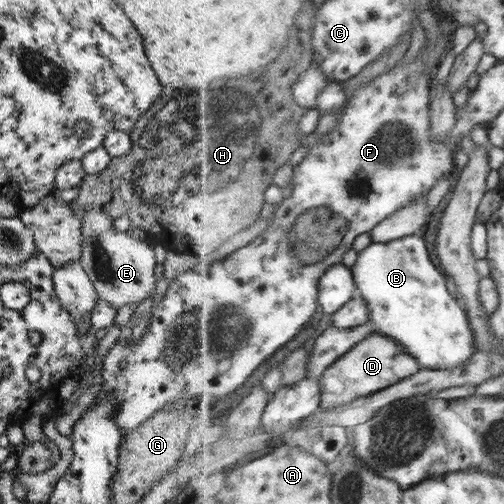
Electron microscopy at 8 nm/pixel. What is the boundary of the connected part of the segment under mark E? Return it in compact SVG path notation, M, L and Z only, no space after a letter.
M90 209L80 222L81 254L79 262L88 276L97 297L115 309L136 306L152 295L161 270L155 263L153 248L144 241L113 229L113 219L100 209Z

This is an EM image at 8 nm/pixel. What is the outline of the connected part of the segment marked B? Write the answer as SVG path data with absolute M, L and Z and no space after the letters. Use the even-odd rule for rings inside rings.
M407 236L393 242L371 242L357 253L357 260L352 266L354 280L360 295L367 300L369 306L368 322L375 324L375 334L383 334L393 338L397 344L405 348L407 354L417 358L423 369L452 370L459 366L466 366L475 356L477 343L472 332L468 312L447 288L446 275L439 272L439 267L433 264L429 256L429 248L423 238Z

